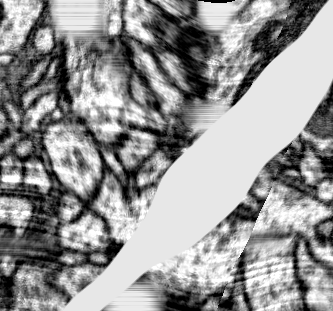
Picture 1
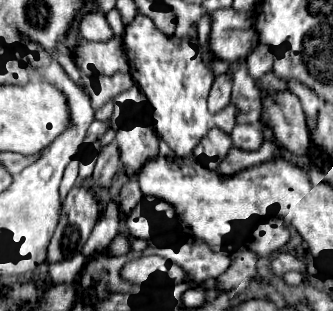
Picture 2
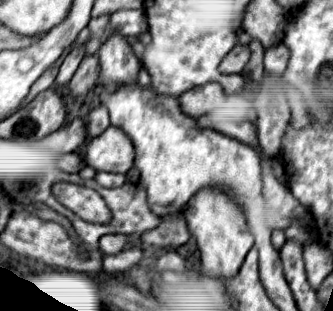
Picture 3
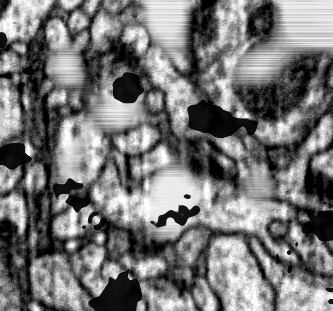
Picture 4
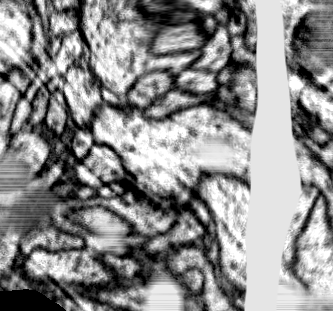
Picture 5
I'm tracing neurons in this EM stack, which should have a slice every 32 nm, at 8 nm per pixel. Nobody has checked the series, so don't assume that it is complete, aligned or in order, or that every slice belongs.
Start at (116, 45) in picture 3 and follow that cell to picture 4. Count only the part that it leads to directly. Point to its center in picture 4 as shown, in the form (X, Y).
(83, 146)

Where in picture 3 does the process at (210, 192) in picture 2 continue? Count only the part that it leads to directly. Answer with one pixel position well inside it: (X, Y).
(176, 158)

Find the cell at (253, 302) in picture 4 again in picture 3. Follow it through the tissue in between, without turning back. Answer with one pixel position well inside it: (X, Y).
(223, 235)

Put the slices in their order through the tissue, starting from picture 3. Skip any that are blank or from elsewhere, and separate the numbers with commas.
3, 2, 5, 1, 4

